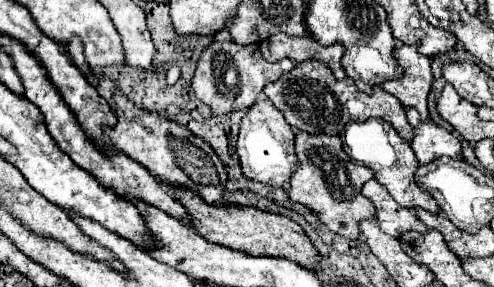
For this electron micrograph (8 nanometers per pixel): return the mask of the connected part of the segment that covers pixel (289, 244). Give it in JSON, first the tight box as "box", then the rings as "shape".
{"box":[173,192,321,270],"shape":[[[179,192],[173,194],[179,202],[185,204],[187,212],[191,214],[191,226],[209,242],[217,242],[221,246],[227,246],[231,250],[239,250],[251,256],[273,256],[273,258],[285,258],[291,262],[301,264],[307,270],[315,270],[321,256],[317,248],[311,244],[303,228],[279,214],[263,212],[259,208],[237,208],[237,206],[211,206],[205,200],[199,200],[193,192]]]}

